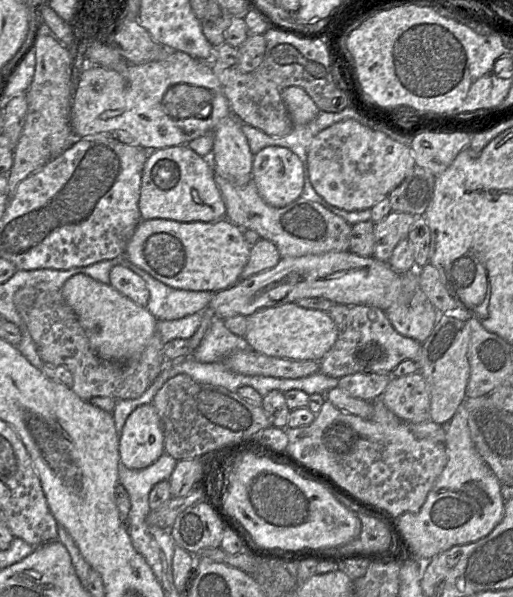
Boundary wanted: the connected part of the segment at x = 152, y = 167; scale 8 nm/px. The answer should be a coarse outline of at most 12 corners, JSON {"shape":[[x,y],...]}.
{"shape":[[149,152],[142,220],[211,223],[226,204],[209,158]]}

